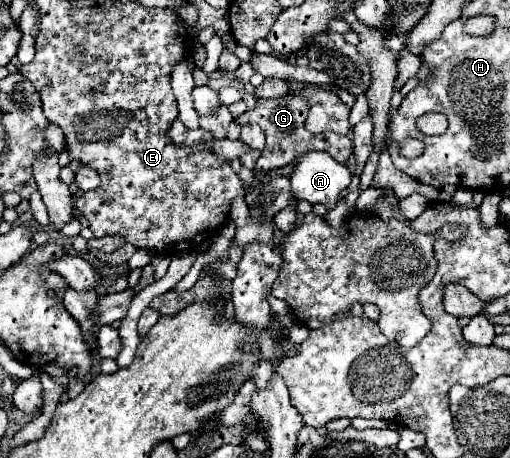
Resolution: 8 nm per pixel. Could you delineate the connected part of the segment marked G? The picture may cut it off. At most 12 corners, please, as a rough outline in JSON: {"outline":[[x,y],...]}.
{"outline":[[288,92],[246,112],[266,132],[258,172],[324,150],[340,164],[352,140],[304,128],[308,102]]}

